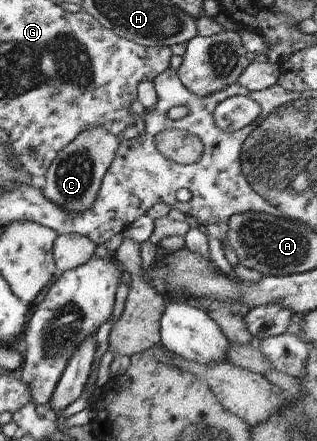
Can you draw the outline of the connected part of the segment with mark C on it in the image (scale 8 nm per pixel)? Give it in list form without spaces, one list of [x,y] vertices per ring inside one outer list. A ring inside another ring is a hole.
[[[92,126],[74,136],[50,162],[41,189],[44,197],[64,208],[70,215],[88,209],[96,197],[102,176],[106,173],[117,150],[119,141],[102,126]]]

